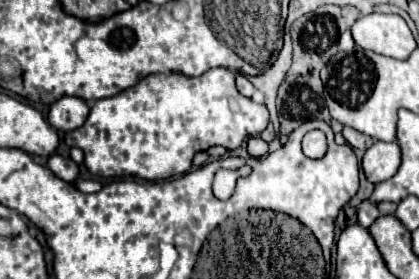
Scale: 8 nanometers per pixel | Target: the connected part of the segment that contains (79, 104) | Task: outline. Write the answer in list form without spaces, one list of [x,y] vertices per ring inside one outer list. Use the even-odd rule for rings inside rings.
[[[64,96],[50,106],[48,122],[56,130],[70,132],[70,130],[78,130],[78,126],[82,126],[82,122],[86,122],[88,114],[90,114],[90,108],[88,108],[86,100],[74,98],[74,96]]]

